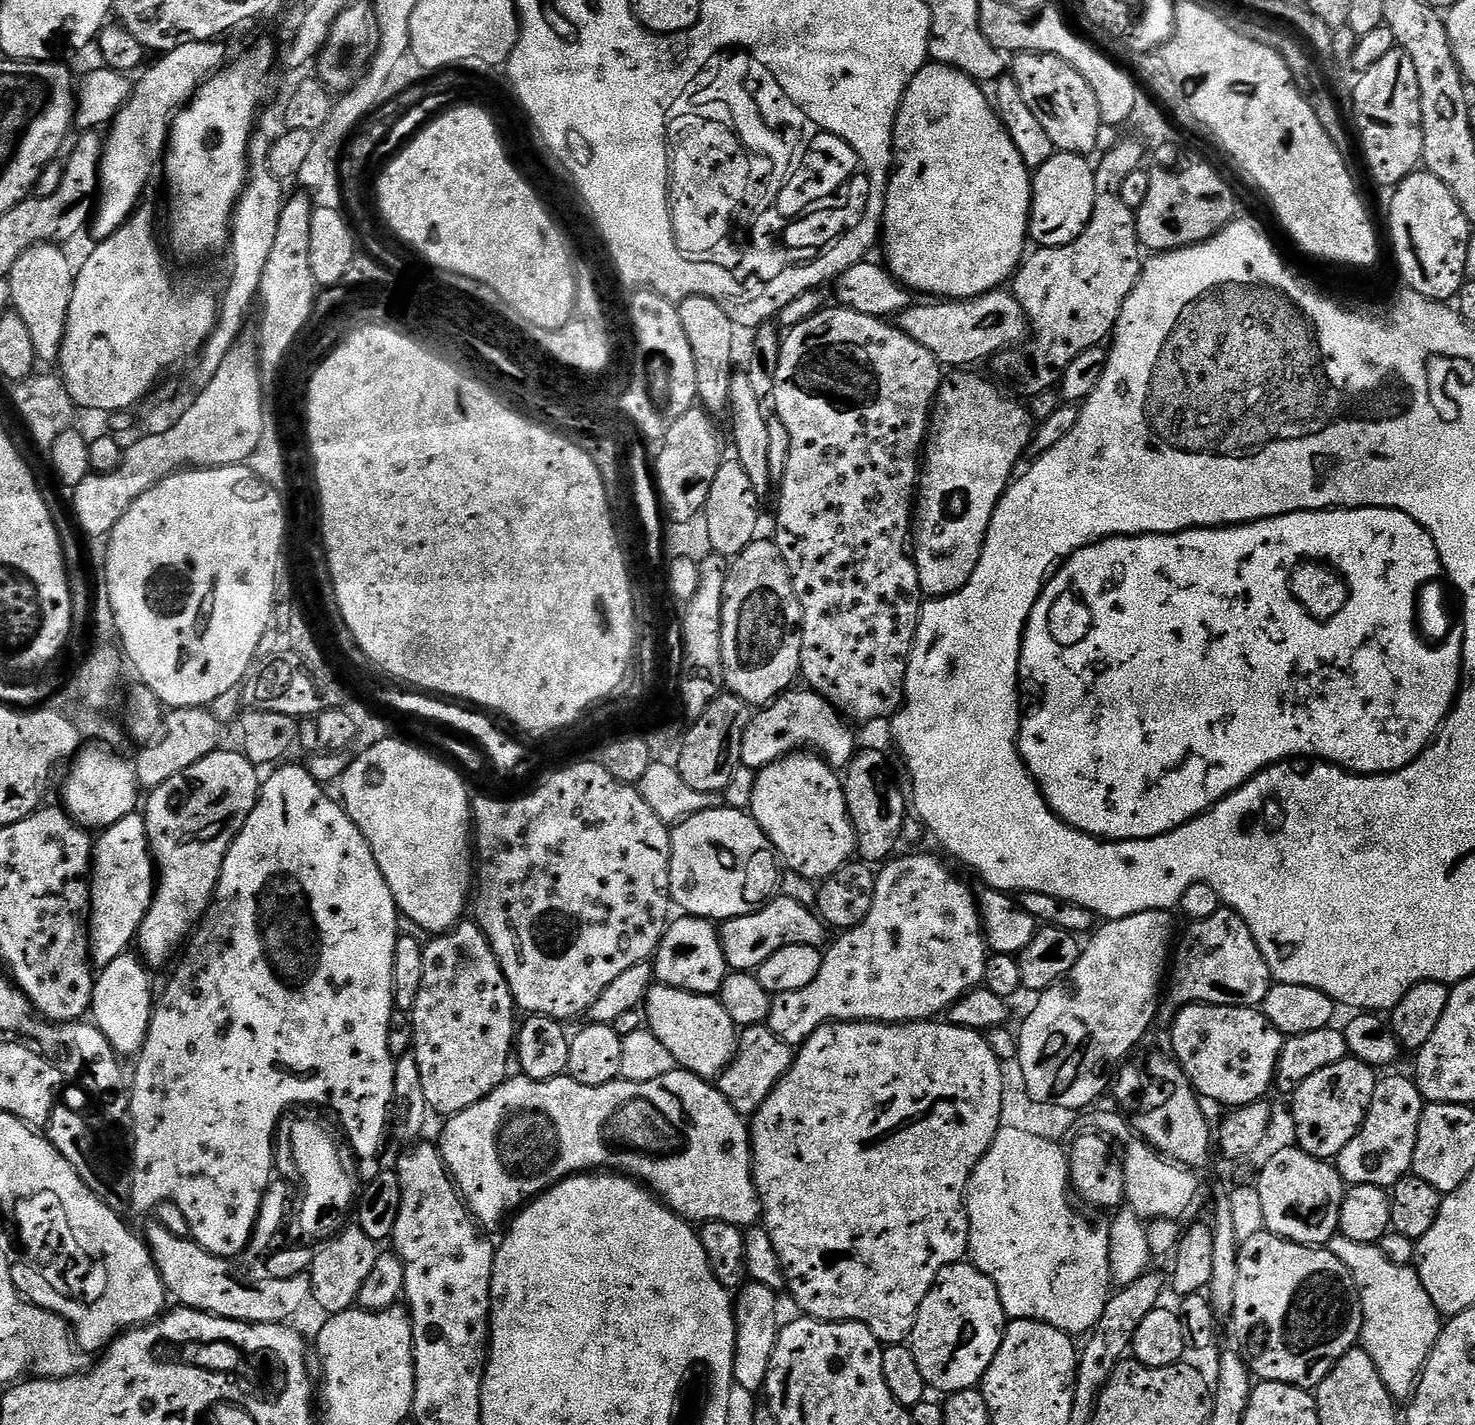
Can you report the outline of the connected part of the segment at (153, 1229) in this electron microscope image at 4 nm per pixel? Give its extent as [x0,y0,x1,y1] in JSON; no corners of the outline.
[146,1223,304,1324]

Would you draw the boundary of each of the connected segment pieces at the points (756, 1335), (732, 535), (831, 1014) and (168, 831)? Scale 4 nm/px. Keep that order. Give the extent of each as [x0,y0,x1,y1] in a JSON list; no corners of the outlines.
[[734,1283,782,1394],[703,458,762,558],[766,856,990,1046],[138,751,262,969]]

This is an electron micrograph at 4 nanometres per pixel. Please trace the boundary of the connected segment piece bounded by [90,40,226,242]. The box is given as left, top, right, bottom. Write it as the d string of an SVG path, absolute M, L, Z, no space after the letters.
M203 40L202 42L186 42L186 46L178 46L174 50L163 53L159 58L156 58L156 61L149 63L147 67L143 69L142 75L144 77L139 81L135 81L134 87L132 89L131 98L124 103L122 110L117 114L115 120L112 121L110 127L106 132L106 139L104 142L104 153L100 159L100 190L98 193L98 199L96 201L96 206L94 209L94 215L90 221L90 233L92 232L93 241L99 242L102 240L108 240L118 229L121 228L127 222L127 220L132 217L132 213L136 211L137 208L141 207L142 201L140 200L144 196L144 191L148 188L148 179L152 176L152 171L156 168L156 163L161 163L162 157L166 152L166 137L170 131L170 117L179 112L193 96L196 95L198 89L200 89L206 81L211 80L221 68L225 67L226 59L224 60L224 48L220 45L220 42L216 40Z

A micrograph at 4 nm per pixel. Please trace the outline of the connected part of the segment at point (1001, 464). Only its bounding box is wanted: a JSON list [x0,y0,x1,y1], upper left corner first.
[914,370,1034,598]

